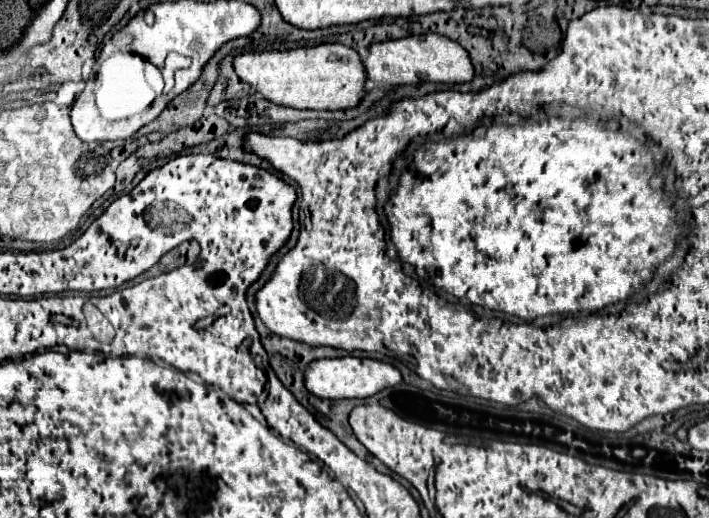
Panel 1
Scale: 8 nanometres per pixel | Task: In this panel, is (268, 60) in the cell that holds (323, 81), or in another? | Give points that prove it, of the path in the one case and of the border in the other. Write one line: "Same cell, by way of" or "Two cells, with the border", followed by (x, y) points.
Same cell, by way of (308, 82)

